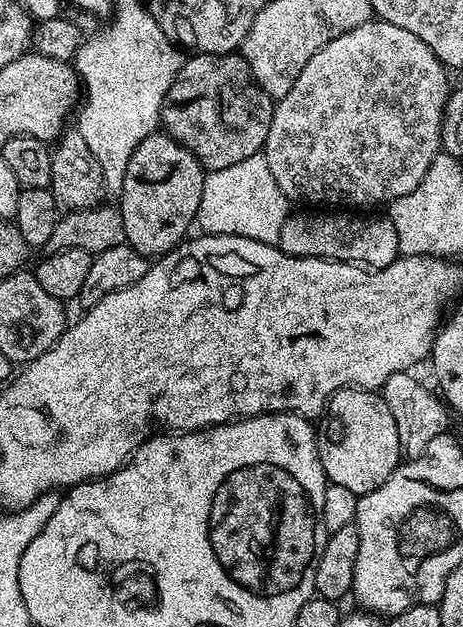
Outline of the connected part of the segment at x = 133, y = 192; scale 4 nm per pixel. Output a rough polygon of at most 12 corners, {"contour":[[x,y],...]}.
{"contour":[[165,132],[124,172],[125,245],[151,260],[195,225],[206,174]]}

